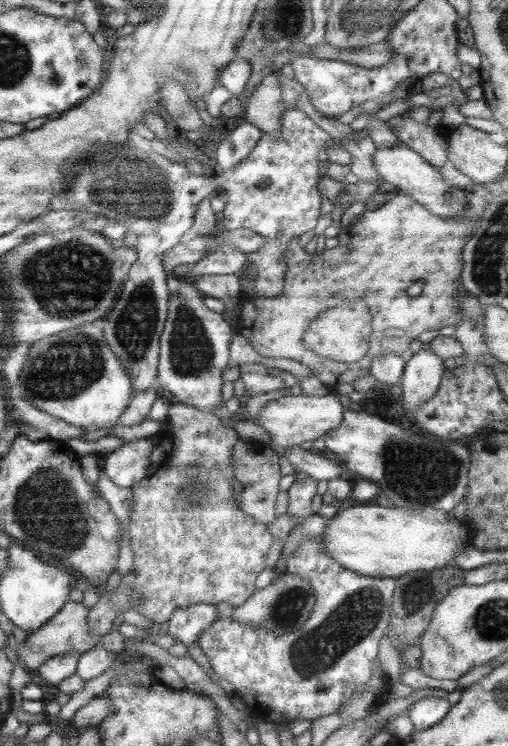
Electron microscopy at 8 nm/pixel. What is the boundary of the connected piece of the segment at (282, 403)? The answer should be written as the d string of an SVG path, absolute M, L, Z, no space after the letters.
M332 388L332 393L328 392L324 396L309 396L308 394L300 394L297 396L293 396L293 395L287 394L285 396L279 397L276 401L268 401L263 407L261 407L261 409L259 409L259 413L257 413L257 417L255 417L255 419L253 419L252 422L256 423L257 426L260 426L261 428L263 428L263 430L265 432L267 432L267 434L269 435L269 438L270 438L269 446L271 446L271 444L273 444L273 446L274 446L273 452L278 457L279 472L281 474L281 477L283 477L286 475L294 475L295 474L293 467L291 467L291 465L287 462L287 459L285 459L285 456L284 456L285 448L289 447L289 446L299 445L302 442L314 441L315 439L319 438L321 435L325 435L329 430L335 429L337 426L339 426L341 424L341 419L343 419L343 411L344 411L344 407L341 405L341 403L339 403L339 399L337 398L337 395L333 394L333 388Z

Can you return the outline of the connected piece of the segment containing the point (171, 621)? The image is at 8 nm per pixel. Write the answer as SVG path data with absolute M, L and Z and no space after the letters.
M199 603L177 608L167 619L162 631L174 638L173 644L179 643L185 647L195 645L209 625L217 620L218 614L215 605Z

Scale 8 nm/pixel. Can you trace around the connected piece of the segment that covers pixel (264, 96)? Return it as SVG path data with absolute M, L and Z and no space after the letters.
M275 74L263 77L249 96L242 117L271 138L279 138L279 118L285 112Z

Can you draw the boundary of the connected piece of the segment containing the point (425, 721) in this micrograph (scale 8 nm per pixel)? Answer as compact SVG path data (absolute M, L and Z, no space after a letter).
M426 696L409 706L407 716L413 730L425 730L431 725L440 723L447 714L448 707L446 698Z

